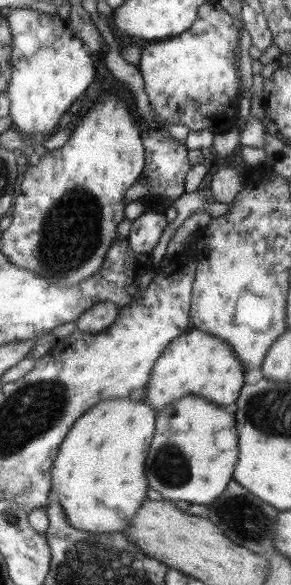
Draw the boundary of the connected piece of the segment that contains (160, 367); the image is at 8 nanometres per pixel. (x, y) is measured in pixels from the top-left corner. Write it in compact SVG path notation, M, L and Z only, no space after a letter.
M191 329L177 336L158 356L143 402L154 408L156 416L162 407L184 395L198 395L227 408L236 403L244 386L244 373L241 360L226 341L200 329Z

